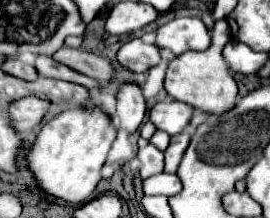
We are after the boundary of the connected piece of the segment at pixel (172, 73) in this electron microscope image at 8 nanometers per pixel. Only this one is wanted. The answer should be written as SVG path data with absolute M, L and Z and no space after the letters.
M226 19L216 21L216 25L212 29L212 45L206 51L186 51L184 55L170 61L170 65L166 69L164 89L176 101L184 101L200 111L222 115L222 111L228 111L230 107L234 107L236 97L238 97L238 87L230 75L230 69L228 69L224 57L222 57L222 49L230 39L232 37L230 37L228 21Z

